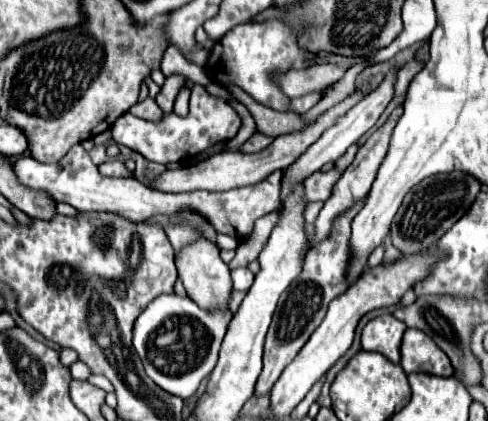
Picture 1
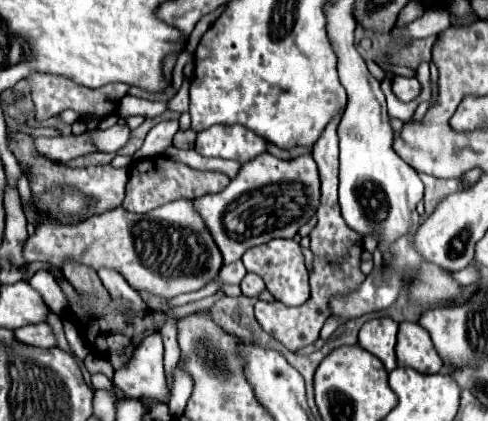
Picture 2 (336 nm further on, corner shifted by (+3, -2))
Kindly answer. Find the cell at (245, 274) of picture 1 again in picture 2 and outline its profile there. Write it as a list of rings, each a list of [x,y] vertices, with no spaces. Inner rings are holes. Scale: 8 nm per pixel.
[[[247,273],[247,275],[243,277],[243,281],[241,281],[241,291],[243,291],[243,295],[247,295],[247,297],[257,297],[263,289],[265,289],[265,283],[263,283],[263,279],[261,279],[259,275],[255,275],[255,273]]]

